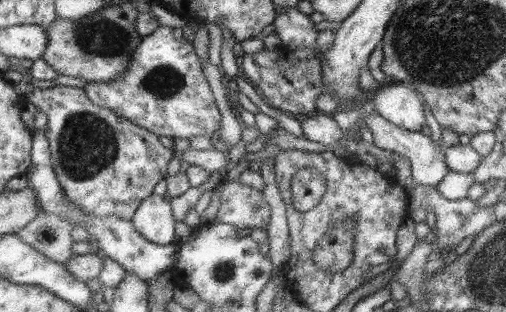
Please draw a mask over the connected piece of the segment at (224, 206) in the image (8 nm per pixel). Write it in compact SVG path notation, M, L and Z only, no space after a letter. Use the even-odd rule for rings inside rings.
M226 179L217 188L220 190L220 206L217 209L213 223L229 224L235 226L238 230L241 228L261 228L262 230L267 230L271 210L260 191L256 191L256 189L248 185L242 185L238 180L228 182Z

